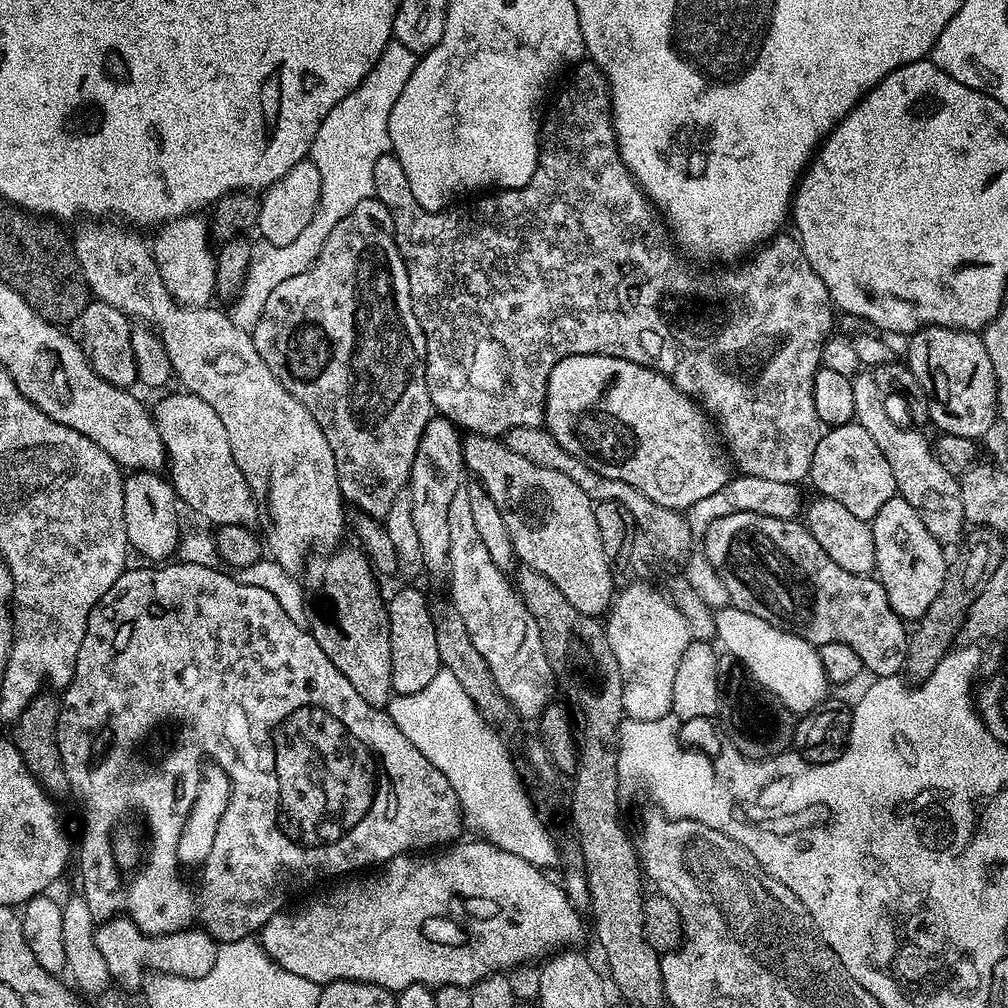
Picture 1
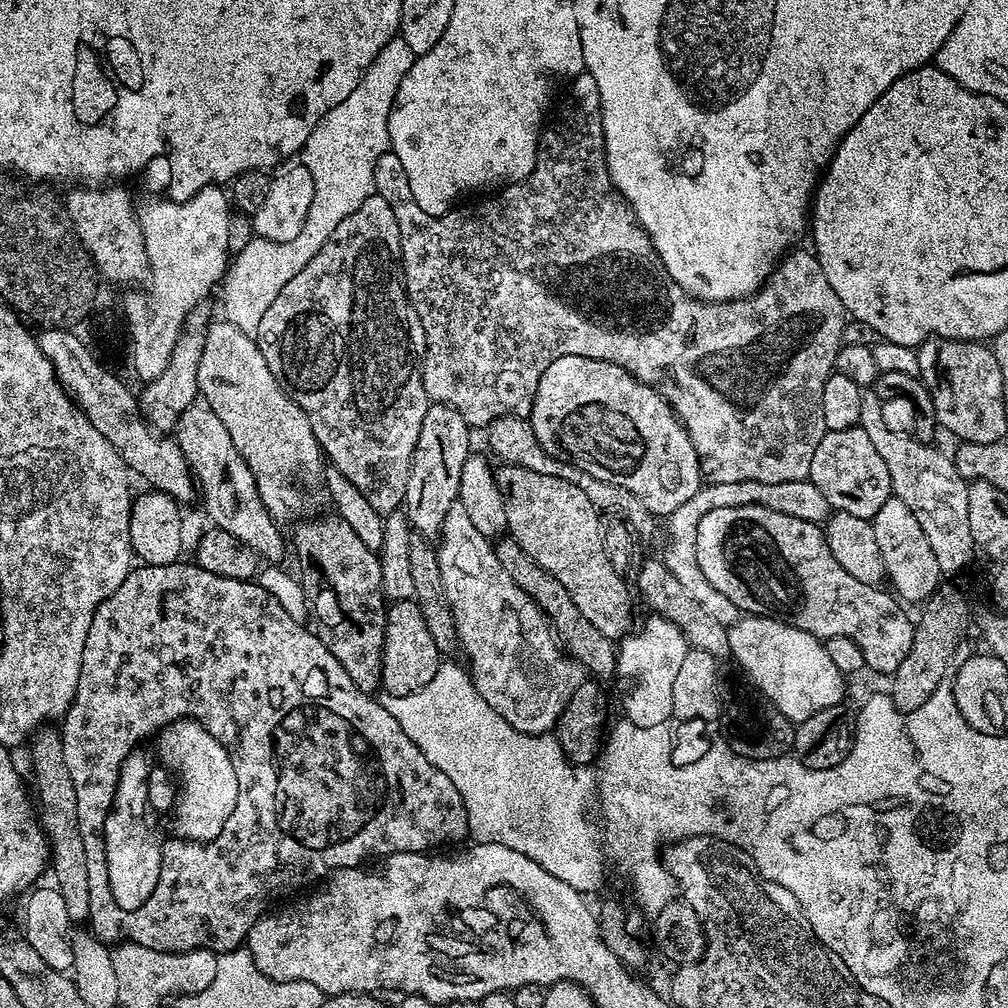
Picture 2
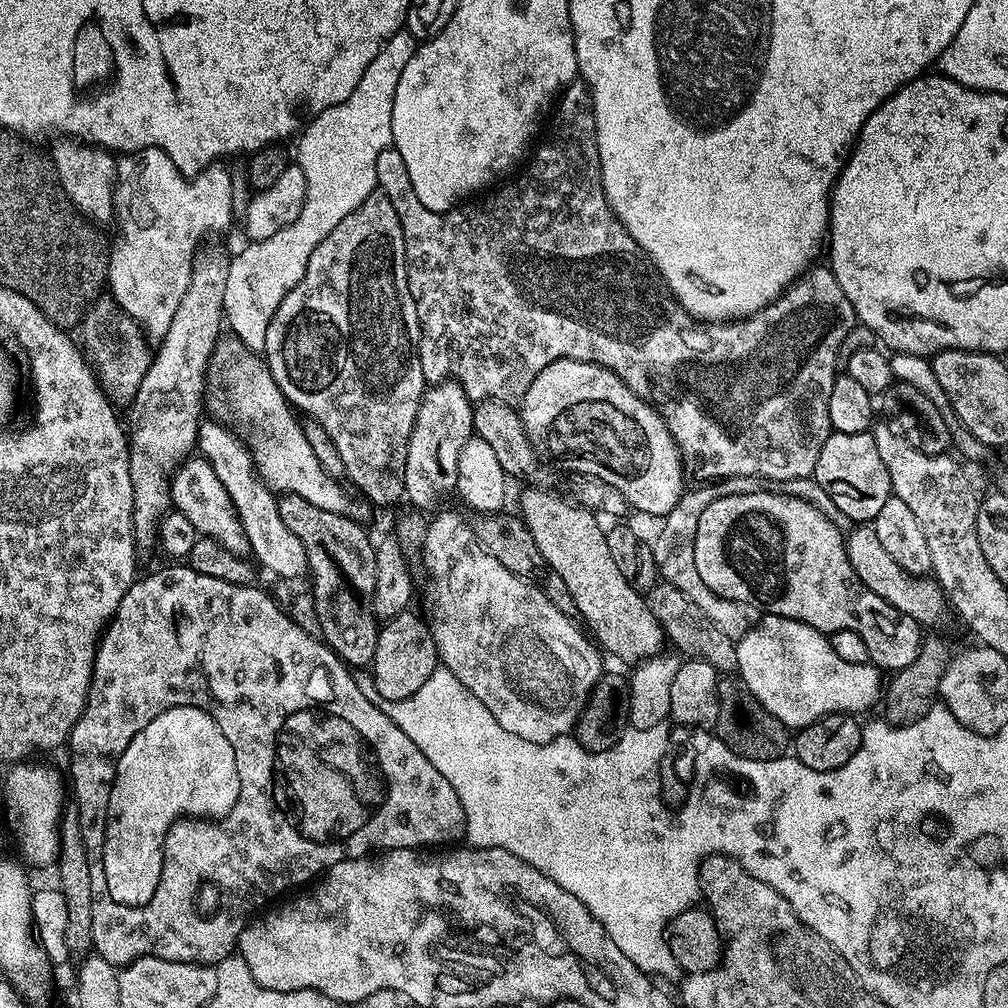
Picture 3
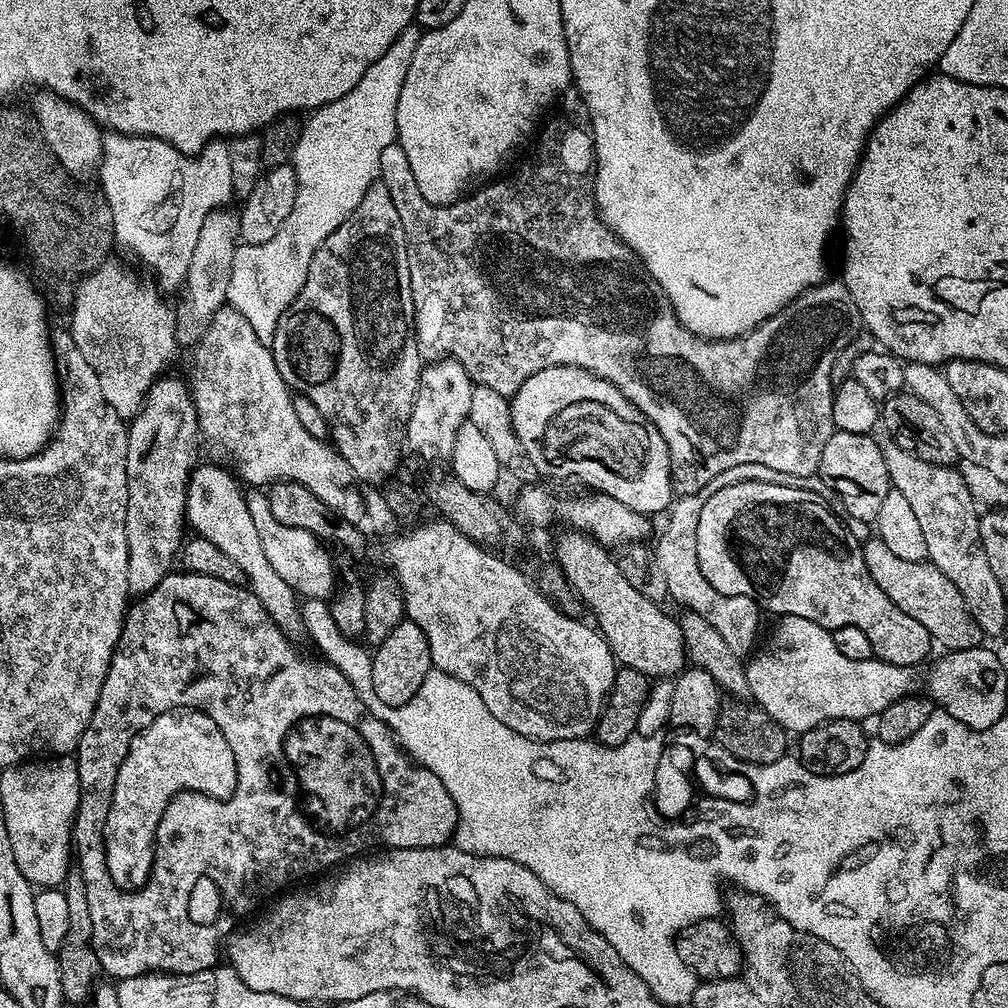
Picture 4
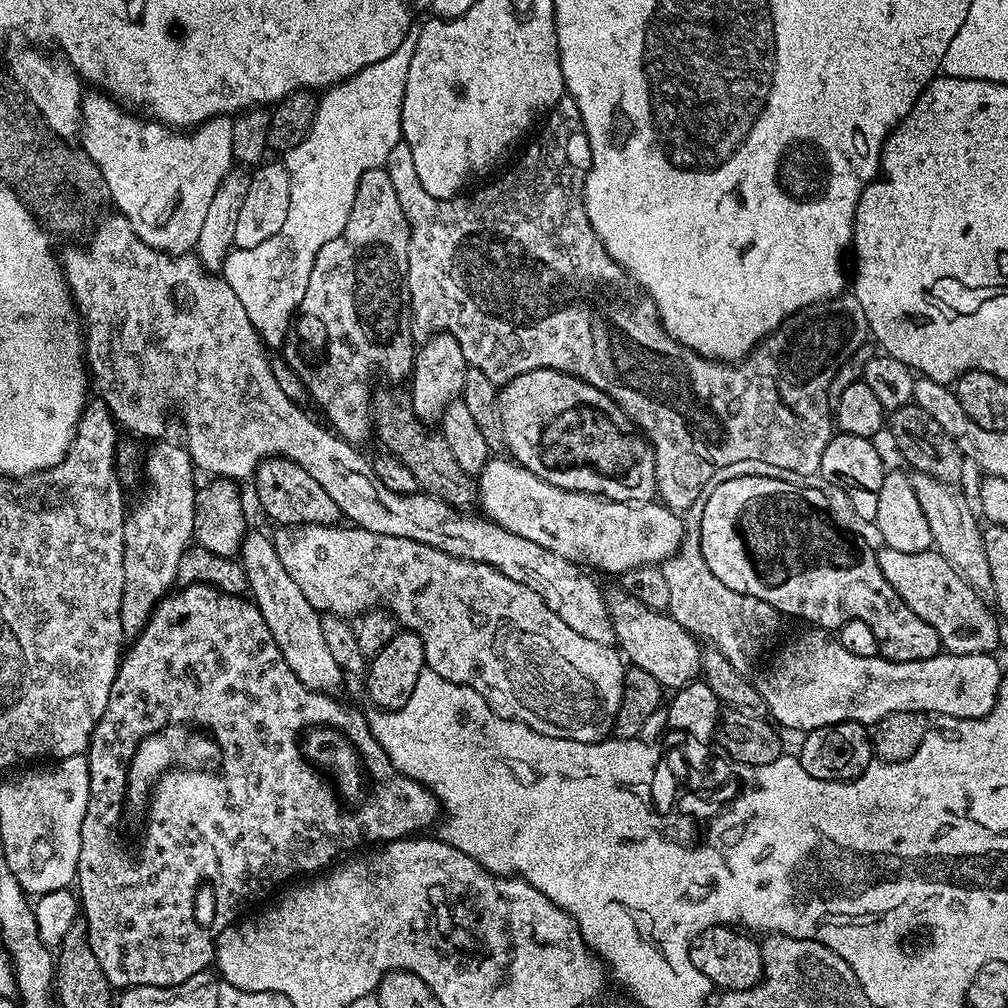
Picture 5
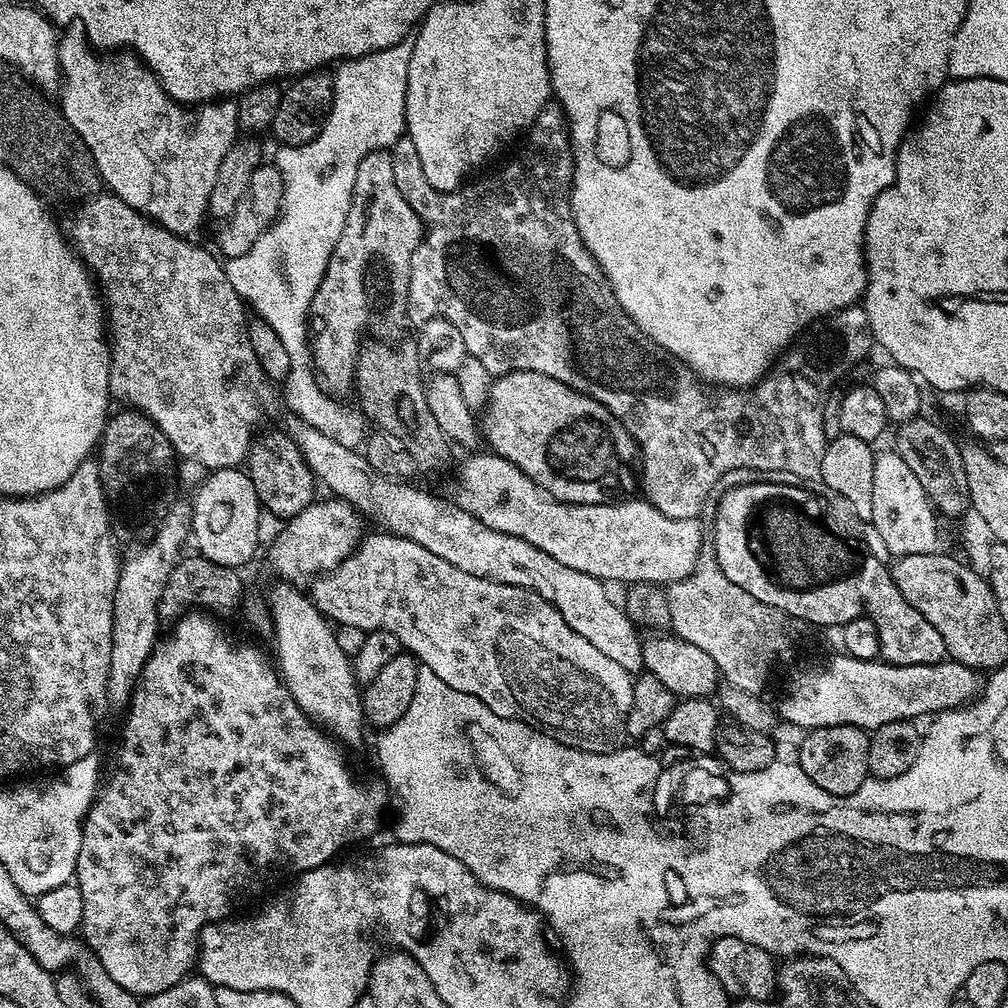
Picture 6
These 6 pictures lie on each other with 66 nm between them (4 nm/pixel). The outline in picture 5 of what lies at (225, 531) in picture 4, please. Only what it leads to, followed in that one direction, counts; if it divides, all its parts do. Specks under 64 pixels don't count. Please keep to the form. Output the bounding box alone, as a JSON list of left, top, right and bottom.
[239,531,340,693]

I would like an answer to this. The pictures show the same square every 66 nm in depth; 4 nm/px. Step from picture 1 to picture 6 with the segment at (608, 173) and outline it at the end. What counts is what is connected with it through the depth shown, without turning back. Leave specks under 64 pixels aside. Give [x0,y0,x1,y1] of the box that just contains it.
[392,106,874,520]

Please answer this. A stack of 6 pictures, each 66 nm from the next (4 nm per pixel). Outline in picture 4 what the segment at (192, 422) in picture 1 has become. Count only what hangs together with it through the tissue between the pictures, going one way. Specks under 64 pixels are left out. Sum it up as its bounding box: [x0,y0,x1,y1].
[247,491,336,601]

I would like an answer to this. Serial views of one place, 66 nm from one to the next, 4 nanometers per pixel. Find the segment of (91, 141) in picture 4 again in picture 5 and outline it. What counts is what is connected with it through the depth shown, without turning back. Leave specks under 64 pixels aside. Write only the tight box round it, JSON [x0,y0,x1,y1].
[8,46,82,138]

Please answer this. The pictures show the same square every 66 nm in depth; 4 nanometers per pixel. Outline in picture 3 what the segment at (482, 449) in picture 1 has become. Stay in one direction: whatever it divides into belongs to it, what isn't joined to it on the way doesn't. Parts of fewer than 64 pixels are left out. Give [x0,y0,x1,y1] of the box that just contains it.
[518,486,666,666]

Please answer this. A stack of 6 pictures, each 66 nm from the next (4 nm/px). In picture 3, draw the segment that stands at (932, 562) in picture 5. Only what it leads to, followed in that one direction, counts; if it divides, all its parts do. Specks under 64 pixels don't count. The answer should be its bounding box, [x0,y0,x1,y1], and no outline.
[846,527,946,626]

